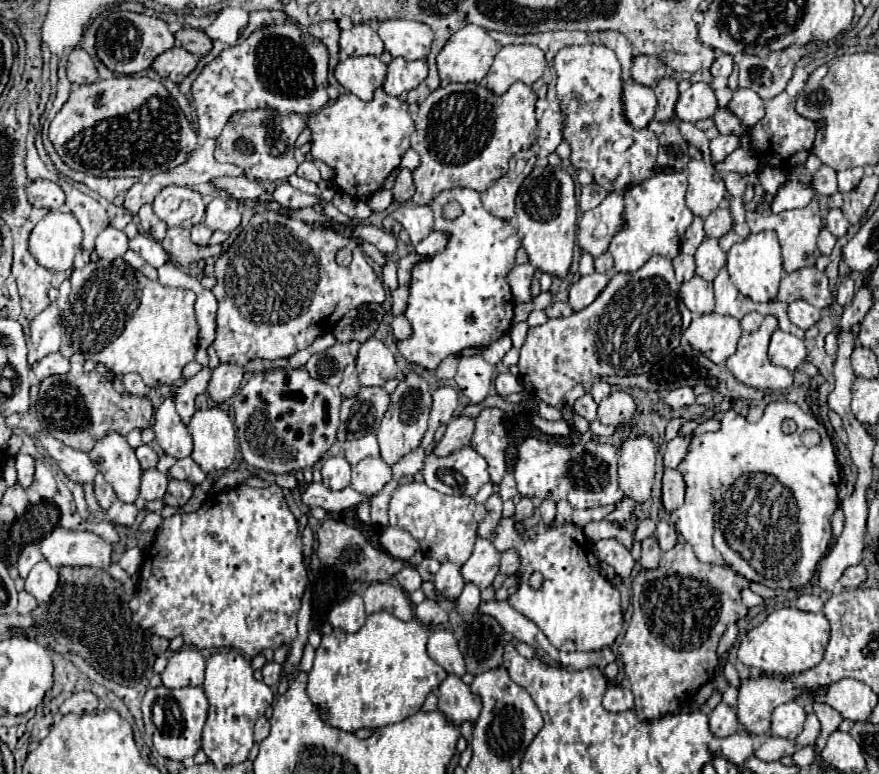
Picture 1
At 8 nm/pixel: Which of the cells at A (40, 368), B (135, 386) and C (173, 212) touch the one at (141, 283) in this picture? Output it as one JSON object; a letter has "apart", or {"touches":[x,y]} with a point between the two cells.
{"A":{"touches":[63,355]},"B":{"touches":[140,376]},"C":"apart"}

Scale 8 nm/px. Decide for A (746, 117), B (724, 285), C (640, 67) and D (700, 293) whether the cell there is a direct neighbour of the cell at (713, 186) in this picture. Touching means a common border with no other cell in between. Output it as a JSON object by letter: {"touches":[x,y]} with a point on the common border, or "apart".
{"A":"apart","B":"apart","C":"apart","D":"apart"}

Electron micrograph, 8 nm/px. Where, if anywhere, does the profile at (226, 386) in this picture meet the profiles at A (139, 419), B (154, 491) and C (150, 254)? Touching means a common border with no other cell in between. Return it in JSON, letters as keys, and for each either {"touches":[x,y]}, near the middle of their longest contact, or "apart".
{"A":"apart","B":"apart","C":"apart"}

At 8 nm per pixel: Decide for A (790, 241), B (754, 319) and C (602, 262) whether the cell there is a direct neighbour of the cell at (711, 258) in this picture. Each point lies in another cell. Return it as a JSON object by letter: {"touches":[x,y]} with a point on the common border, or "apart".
{"A":"apart","B":"apart","C":"apart"}

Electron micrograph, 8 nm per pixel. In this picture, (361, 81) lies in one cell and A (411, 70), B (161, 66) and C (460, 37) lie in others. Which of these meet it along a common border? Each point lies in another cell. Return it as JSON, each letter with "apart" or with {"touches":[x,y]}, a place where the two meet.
{"A":{"touches":[385,76]},"B":"apart","C":"apart"}

